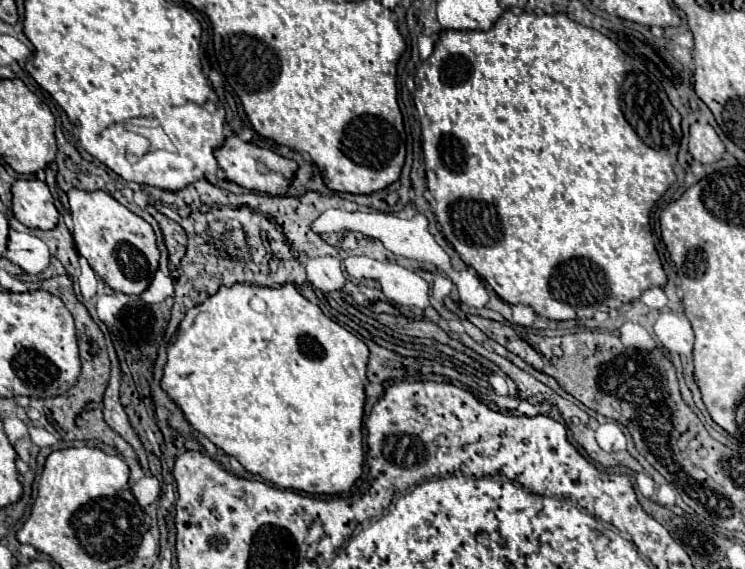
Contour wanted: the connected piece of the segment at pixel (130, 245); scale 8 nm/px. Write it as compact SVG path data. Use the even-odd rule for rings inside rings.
M72 188L68 200L74 220L72 238L76 252L88 260L92 270L112 290L122 294L142 294L150 286L160 262L154 228L102 190L86 192Z

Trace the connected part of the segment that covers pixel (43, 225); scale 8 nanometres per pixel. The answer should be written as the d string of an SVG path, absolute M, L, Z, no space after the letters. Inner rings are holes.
M16 180L12 186L12 210L18 222L28 228L52 230L58 222L54 198L42 180Z

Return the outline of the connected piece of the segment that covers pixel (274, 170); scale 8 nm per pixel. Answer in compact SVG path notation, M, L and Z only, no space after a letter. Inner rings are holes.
M238 136L226 138L222 148L216 150L216 160L218 160L218 166L226 172L226 178L230 182L236 182L242 188L264 192L264 194L270 194L270 196L286 194L292 180L296 178L296 172L298 172L298 164L294 160L284 158L284 156L280 156L280 154L268 150L268 148L258 148L250 142L240 140Z

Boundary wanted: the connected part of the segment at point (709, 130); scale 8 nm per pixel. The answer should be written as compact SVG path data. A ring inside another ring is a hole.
M698 122L690 126L688 150L694 156L694 160L702 164L714 164L726 152L716 130L710 124L698 124Z

